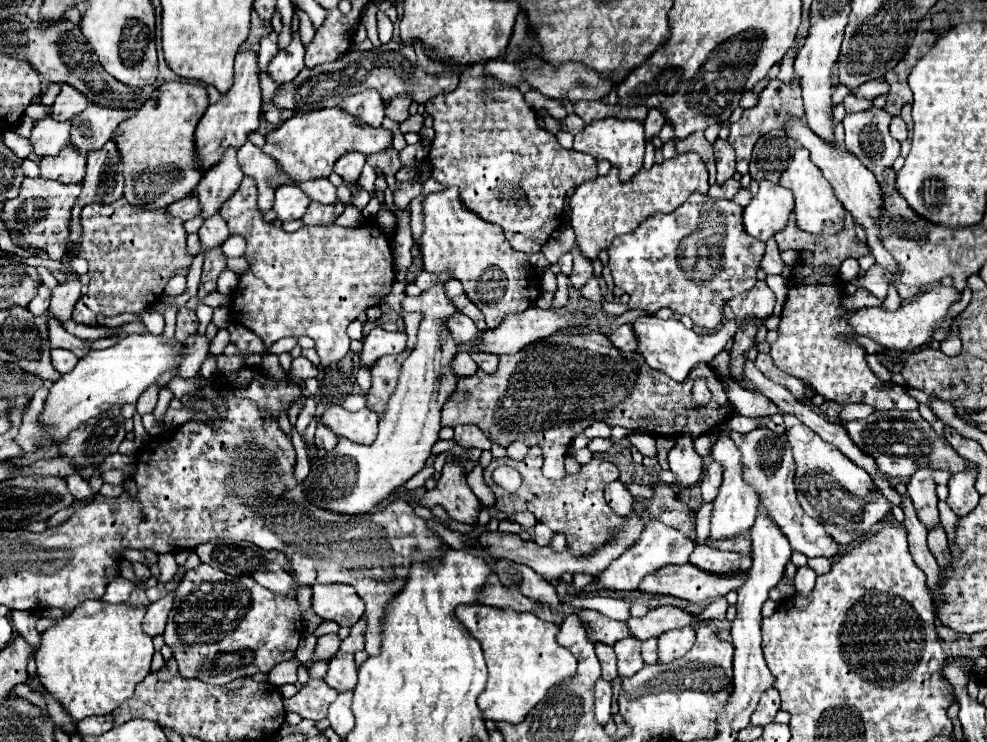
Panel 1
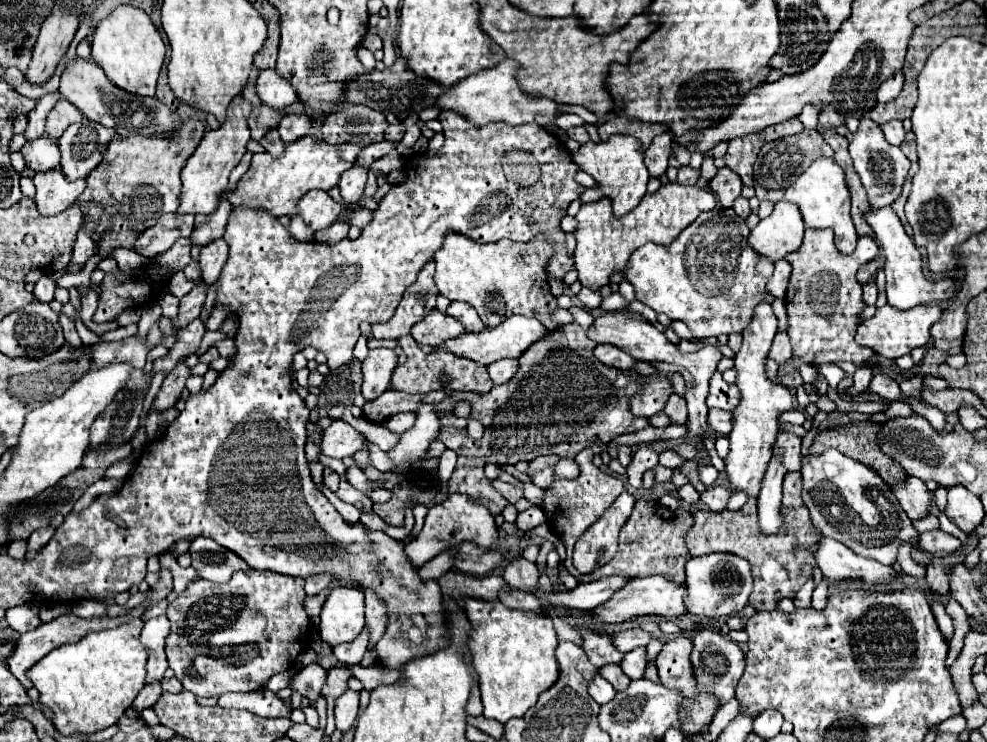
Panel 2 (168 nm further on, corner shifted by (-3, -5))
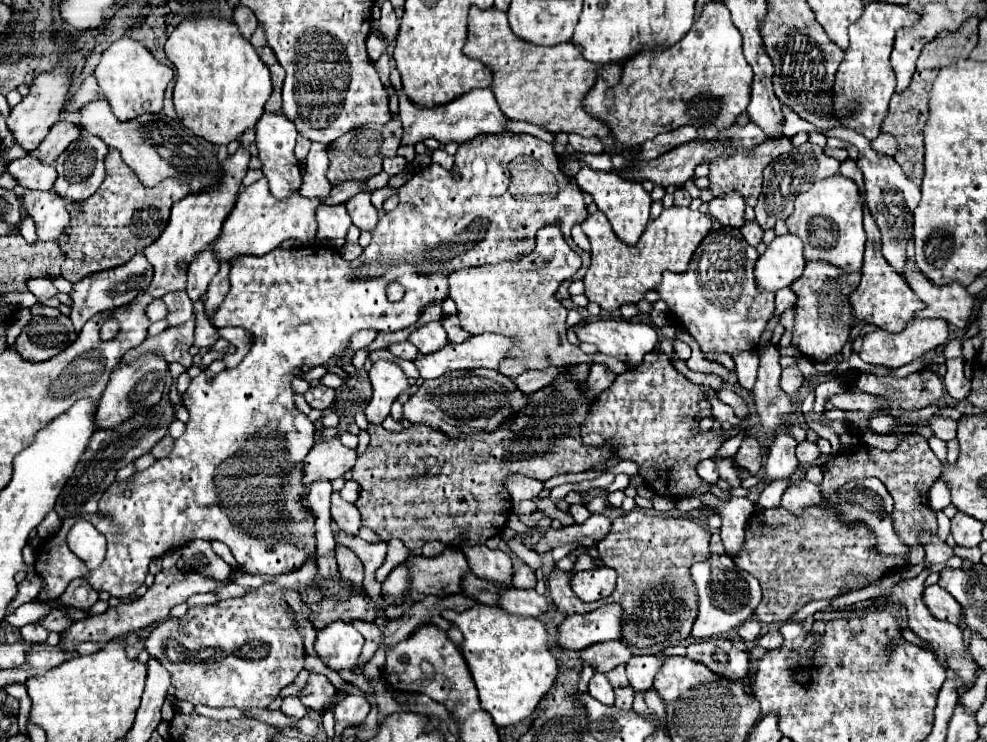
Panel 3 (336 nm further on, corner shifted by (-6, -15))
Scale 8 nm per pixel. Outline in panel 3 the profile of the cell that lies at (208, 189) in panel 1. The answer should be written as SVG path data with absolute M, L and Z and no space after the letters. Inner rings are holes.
M205 249L203 253L197 255L197 259L189 267L187 289L185 289L191 301L199 301L205 295L205 291L217 271L219 271L219 263L211 249Z

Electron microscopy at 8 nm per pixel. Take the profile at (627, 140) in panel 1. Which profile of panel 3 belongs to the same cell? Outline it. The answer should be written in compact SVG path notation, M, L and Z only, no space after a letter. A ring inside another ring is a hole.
M587 165L581 167L581 171L577 173L577 185L589 193L597 205L597 209L601 213L605 213L605 217L609 219L615 235L627 243L627 245L635 245L639 241L639 237L643 235L647 223L649 223L649 209L651 209L651 197L649 193L641 187L641 183L635 183L635 181L625 181L621 179L615 171L595 171Z

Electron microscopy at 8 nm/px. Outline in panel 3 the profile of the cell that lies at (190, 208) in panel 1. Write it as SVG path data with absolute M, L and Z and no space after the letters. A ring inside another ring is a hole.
M137 253L129 263L109 269L109 271L99 271L93 275L87 275L85 279L81 279L81 283L73 285L71 291L71 321L75 325L75 331L79 333L83 323L89 321L93 315L101 313L101 311L109 311L109 309L117 309L123 307L127 303L131 303L139 291L143 291L145 287L149 287L149 281L153 277L153 269L149 265L149 261L145 259L143 253Z

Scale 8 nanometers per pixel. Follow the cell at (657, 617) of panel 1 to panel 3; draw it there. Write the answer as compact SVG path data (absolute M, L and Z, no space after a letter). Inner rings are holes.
M605 641L589 645L587 649L579 651L579 659L583 663L589 663L597 673L611 671L617 665L623 665L631 659L631 649L625 647L623 641Z

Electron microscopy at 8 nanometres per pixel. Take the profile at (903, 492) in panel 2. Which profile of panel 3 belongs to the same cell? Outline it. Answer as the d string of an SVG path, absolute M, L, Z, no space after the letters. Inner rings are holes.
M923 533L921 535L923 537L923 547L925 547L925 553L927 553L927 563L933 563L933 565L937 565L937 563L945 563L949 557L953 557L955 553L953 553L953 549L947 545L947 543L943 543L937 535L927 535L927 533Z

